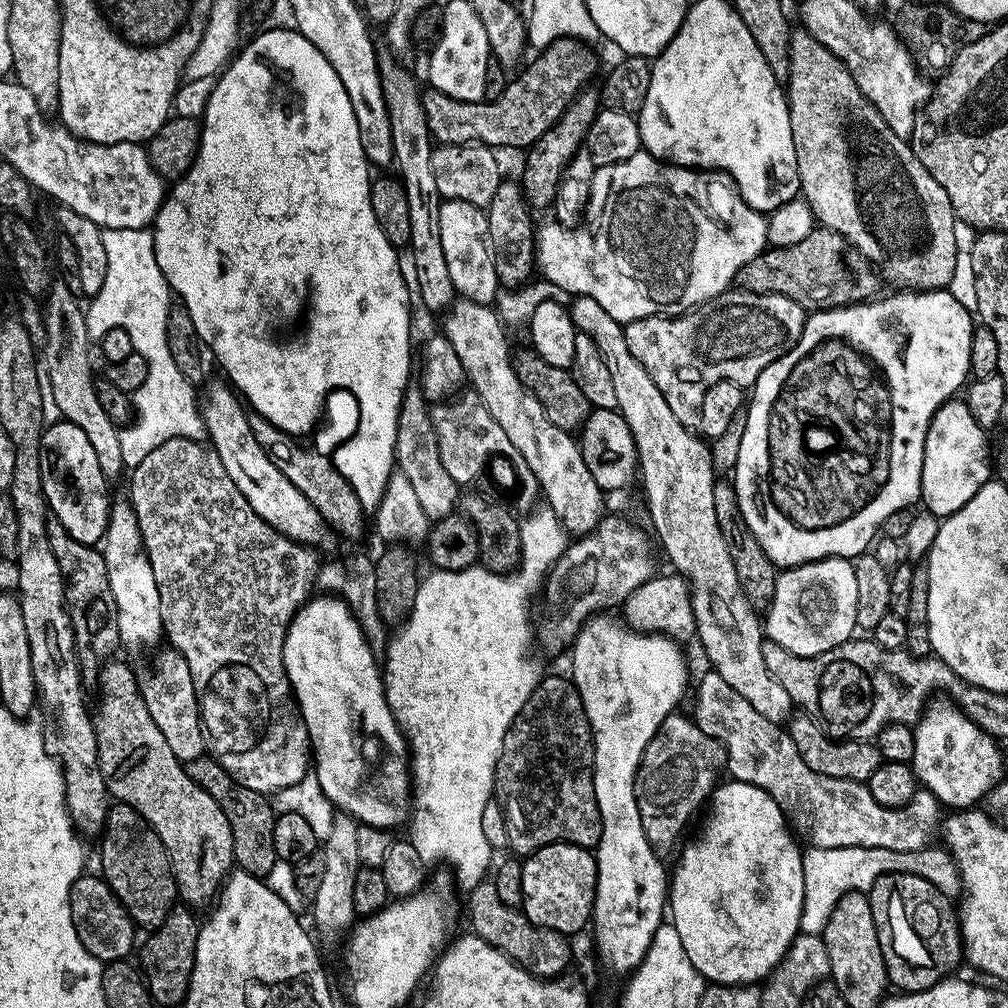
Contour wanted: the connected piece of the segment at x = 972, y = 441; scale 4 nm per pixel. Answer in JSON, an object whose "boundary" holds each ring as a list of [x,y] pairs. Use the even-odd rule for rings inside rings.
{"boundary":[[[953,398],[947,400],[942,407],[932,415],[932,420],[928,423],[928,433],[924,443],[924,461],[922,462],[922,482],[920,483],[920,500],[923,507],[937,518],[943,518],[962,510],[978,490],[989,480],[994,472],[994,464],[990,459],[990,448],[988,452],[989,433],[968,409],[967,403],[963,399]]]}

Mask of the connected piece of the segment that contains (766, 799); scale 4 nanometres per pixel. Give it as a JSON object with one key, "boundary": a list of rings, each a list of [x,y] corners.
{"boundary":[[[729,779],[728,784],[717,783],[710,793],[707,801],[708,817],[704,820],[704,829],[697,834],[696,840],[692,840],[680,852],[680,861],[676,864],[676,873],[670,876],[670,922],[678,930],[678,938],[682,938],[682,946],[686,946],[686,955],[690,962],[694,962],[694,968],[698,974],[704,976],[708,984],[724,985],[755,985],[763,981],[778,966],[780,959],[786,954],[790,942],[794,942],[797,933],[800,932],[800,919],[802,918],[802,898],[804,897],[804,879],[802,878],[801,845],[794,835],[789,823],[784,819],[784,811],[762,790],[753,784],[747,784],[741,780]]]}

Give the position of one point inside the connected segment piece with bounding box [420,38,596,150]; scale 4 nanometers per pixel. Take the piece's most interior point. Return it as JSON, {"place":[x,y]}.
{"place":[533,101]}

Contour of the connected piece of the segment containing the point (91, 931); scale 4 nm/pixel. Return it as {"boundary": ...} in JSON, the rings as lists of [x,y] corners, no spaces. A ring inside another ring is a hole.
{"boundary":[[[85,874],[76,879],[74,886],[70,886],[70,914],[82,946],[86,946],[86,950],[90,950],[94,958],[107,962],[127,960],[133,955],[138,944],[138,939],[136,940],[138,929],[103,876]]]}

